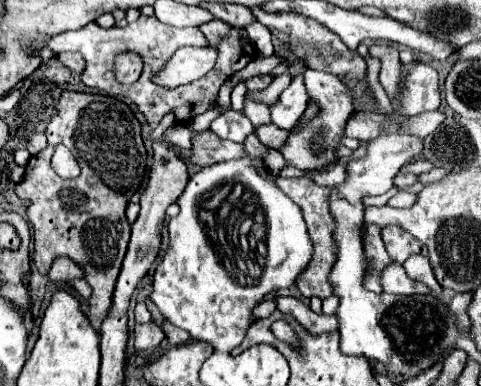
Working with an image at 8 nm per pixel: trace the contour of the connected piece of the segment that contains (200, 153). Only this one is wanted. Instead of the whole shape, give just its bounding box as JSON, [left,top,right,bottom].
[188,130,240,168]

